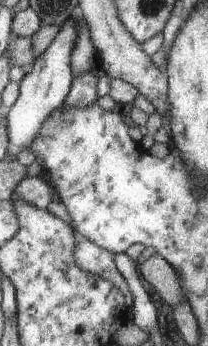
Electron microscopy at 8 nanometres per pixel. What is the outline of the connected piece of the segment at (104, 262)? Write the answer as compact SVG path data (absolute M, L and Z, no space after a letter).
M75 231L75 236L77 240L77 246L75 246L75 262L83 270L93 272L93 274L103 276L109 282L113 282L113 286L117 286L125 294L128 308L133 309L134 296L129 283L125 280L123 274L119 272L119 268L117 268L117 262L115 262L116 254L104 248L99 248L97 244L87 240L85 236L81 236L77 231Z

